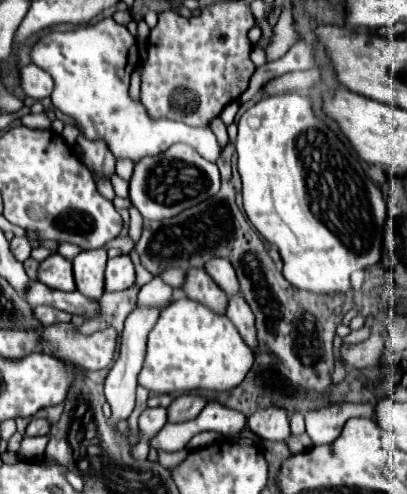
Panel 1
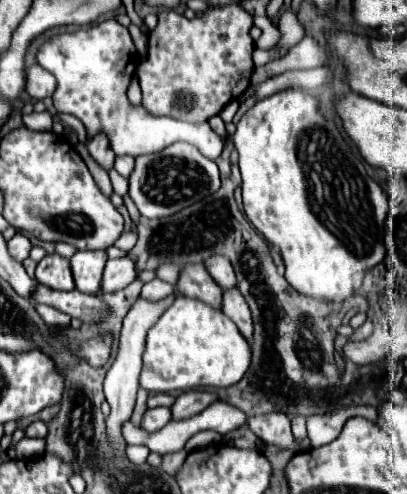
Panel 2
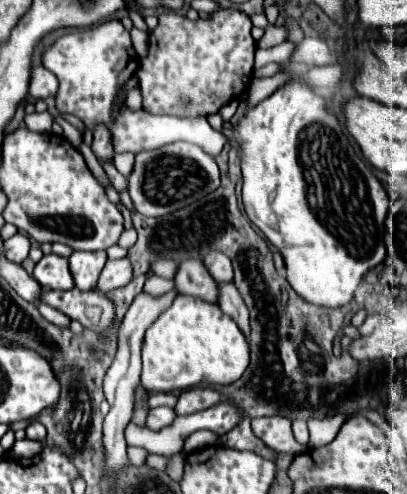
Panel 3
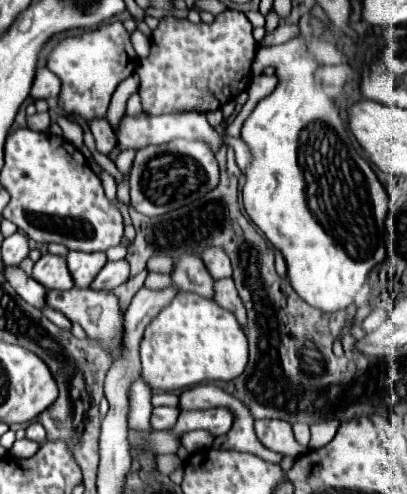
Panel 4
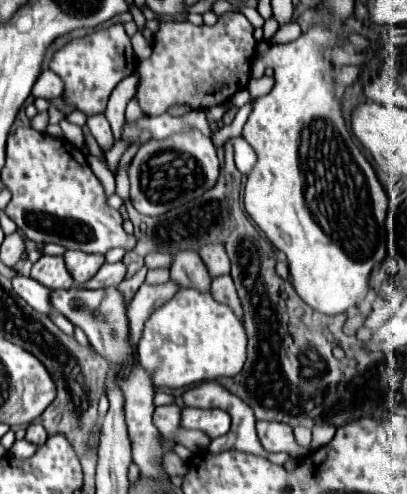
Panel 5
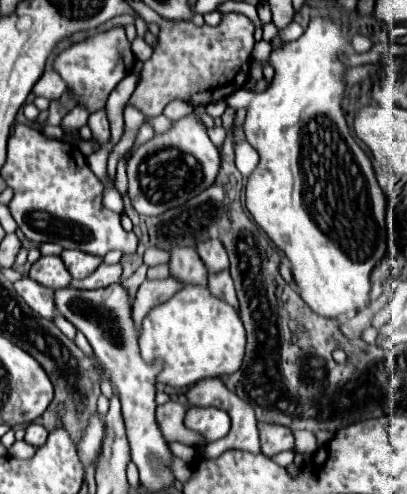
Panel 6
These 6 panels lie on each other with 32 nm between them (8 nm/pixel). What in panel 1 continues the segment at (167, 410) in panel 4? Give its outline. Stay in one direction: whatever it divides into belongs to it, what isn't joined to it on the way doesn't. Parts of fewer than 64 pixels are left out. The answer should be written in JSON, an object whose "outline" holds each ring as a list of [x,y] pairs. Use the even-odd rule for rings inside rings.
{"outline":[[[146,408],[142,412],[138,428],[140,428],[140,434],[142,434],[140,442],[144,446],[148,446],[148,436],[154,436],[166,424],[166,418],[168,418],[166,408]]]}

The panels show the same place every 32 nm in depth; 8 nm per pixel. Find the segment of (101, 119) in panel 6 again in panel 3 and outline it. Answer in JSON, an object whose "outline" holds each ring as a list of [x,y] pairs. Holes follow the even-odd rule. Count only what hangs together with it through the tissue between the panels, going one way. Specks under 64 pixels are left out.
{"outline":[[[96,124],[94,126],[94,142],[92,142],[92,150],[98,158],[104,160],[112,160],[114,158],[114,146],[112,146],[112,134],[108,130],[106,124]]]}

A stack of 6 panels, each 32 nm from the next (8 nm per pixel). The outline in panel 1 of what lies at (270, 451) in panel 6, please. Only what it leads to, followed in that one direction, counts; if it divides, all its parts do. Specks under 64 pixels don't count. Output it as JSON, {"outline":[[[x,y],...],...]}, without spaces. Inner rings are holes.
{"outline":[[[268,408],[268,412],[252,414],[248,418],[248,428],[262,440],[272,440],[272,442],[286,444],[288,438],[292,436],[288,414],[280,412],[280,408]]]}

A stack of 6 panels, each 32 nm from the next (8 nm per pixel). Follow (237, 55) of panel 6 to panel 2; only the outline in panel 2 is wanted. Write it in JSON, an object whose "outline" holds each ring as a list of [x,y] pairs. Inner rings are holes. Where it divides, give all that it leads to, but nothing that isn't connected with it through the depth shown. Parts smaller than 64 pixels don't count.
{"outline":[[[238,4],[214,6],[194,20],[184,18],[174,10],[160,12],[158,26],[148,34],[148,56],[136,70],[142,88],[142,106],[154,116],[172,116],[180,120],[208,120],[208,116],[218,114],[230,100],[240,98],[250,86],[254,70],[254,40],[250,38],[250,28],[252,16]]]}

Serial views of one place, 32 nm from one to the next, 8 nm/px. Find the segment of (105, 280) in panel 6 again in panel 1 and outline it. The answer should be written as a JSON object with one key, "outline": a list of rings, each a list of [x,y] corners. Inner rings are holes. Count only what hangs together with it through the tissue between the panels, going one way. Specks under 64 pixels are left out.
{"outline":[[[122,254],[118,258],[110,258],[106,264],[106,280],[104,280],[104,292],[116,292],[116,290],[126,290],[128,286],[134,284],[136,274],[134,274],[134,264],[128,254]]]}

